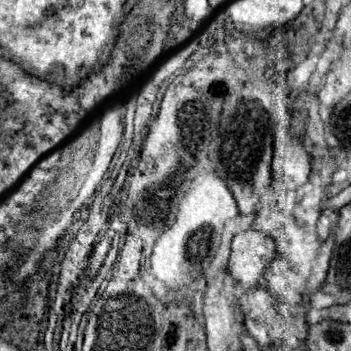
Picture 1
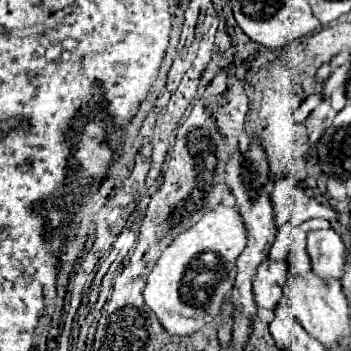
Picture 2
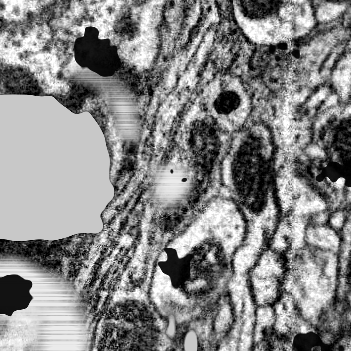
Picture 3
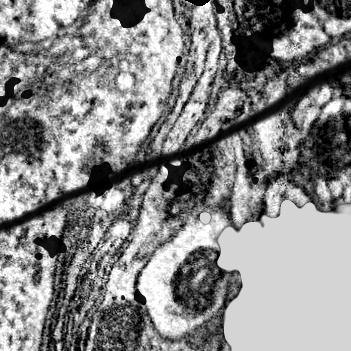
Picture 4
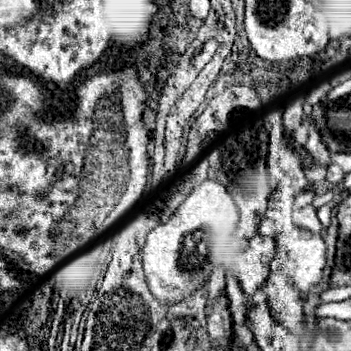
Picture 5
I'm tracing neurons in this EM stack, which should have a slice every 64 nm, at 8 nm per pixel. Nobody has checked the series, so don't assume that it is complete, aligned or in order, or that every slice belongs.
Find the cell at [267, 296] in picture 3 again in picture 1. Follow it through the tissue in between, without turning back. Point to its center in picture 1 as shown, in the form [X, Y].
[252, 252]

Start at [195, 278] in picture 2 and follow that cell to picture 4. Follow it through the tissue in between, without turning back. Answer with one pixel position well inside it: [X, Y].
[185, 285]

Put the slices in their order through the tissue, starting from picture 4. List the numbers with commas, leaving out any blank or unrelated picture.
4, 2, 3, 5, 1

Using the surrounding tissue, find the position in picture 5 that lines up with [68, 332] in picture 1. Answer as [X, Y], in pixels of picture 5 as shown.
[68, 334]

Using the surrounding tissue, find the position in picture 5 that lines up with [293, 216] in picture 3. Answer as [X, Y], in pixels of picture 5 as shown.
[284, 205]

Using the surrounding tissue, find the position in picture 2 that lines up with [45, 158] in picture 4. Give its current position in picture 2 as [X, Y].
[40, 148]

